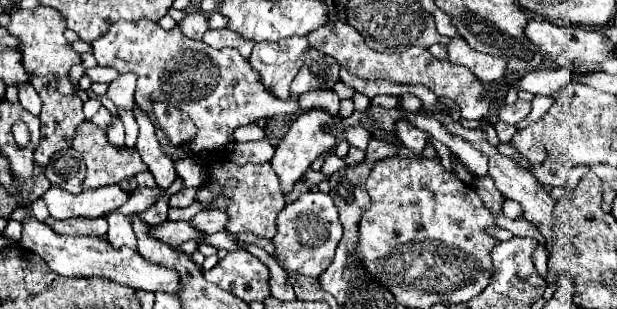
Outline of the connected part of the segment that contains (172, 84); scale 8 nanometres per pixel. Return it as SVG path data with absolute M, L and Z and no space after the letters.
M140 19L138 23L132 23L132 21L116 21L116 23L108 29L106 35L102 35L100 39L96 39L96 41L92 43L92 49L94 49L94 57L96 57L96 61L98 61L100 67L112 67L112 69L116 69L116 71L120 71L120 73L128 73L128 71L130 71L130 73L136 73L136 75L138 75L136 103L138 103L150 117L152 117L152 99L154 99L154 101L172 103L172 105L176 105L180 111L184 111L186 115L190 115L190 119L192 119L194 125L198 127L198 135L196 135L186 147L182 147L186 153L200 153L202 149L206 149L206 151L224 149L226 143L228 143L228 135L230 135L236 127L254 123L254 121L258 121L258 119L262 119L262 117L272 117L272 115L280 115L280 113L296 113L296 111L300 109L300 107L296 107L296 97L290 97L290 99L276 99L276 95L272 95L272 91L266 91L266 87L260 83L260 73L256 73L256 71L252 69L250 61L244 59L236 49L220 49L220 51L218 51L218 49L212 49L212 47L208 47L208 45L202 43L202 41L194 41L194 39L184 37L184 35L180 33L178 27L174 27L172 31L164 31L158 23L154 23L154 21L150 21L150 19Z

